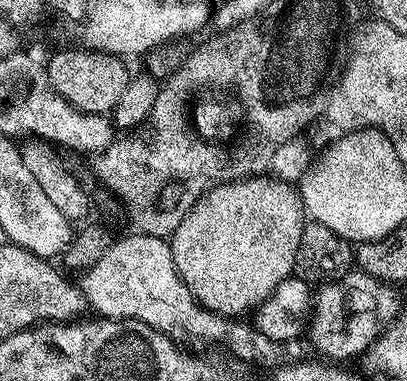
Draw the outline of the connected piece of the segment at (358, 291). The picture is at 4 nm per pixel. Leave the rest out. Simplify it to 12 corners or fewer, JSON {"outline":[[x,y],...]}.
{"outline":[[360,271],[312,298],[307,338],[333,363],[382,332],[379,282]]}

